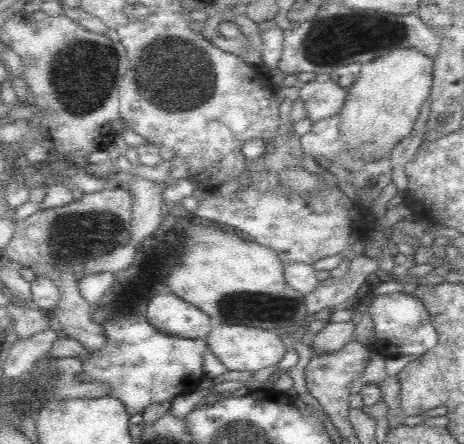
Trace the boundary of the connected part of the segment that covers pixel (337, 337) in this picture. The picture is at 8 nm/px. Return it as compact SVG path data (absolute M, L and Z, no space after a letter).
M328 322L312 340L313 353L328 354L340 350L349 340L355 338L356 324L348 322Z

